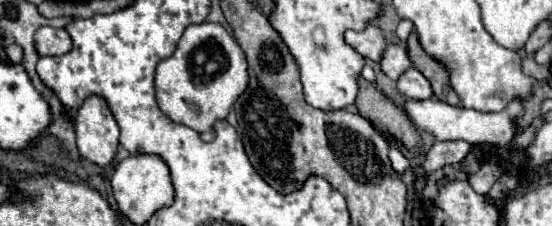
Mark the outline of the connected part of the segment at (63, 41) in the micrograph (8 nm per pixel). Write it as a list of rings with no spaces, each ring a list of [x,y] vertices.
[[[42,26],[36,32],[36,50],[40,56],[58,56],[72,50],[72,38],[64,28]]]

